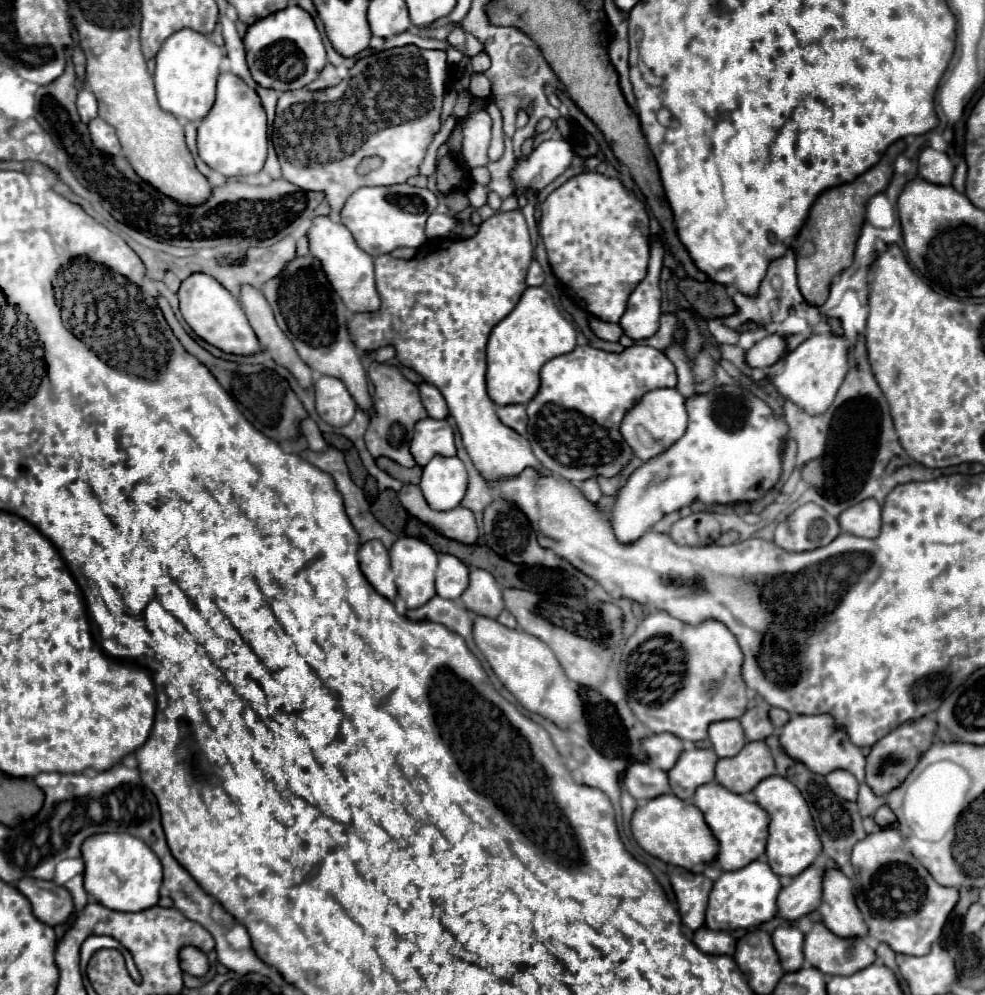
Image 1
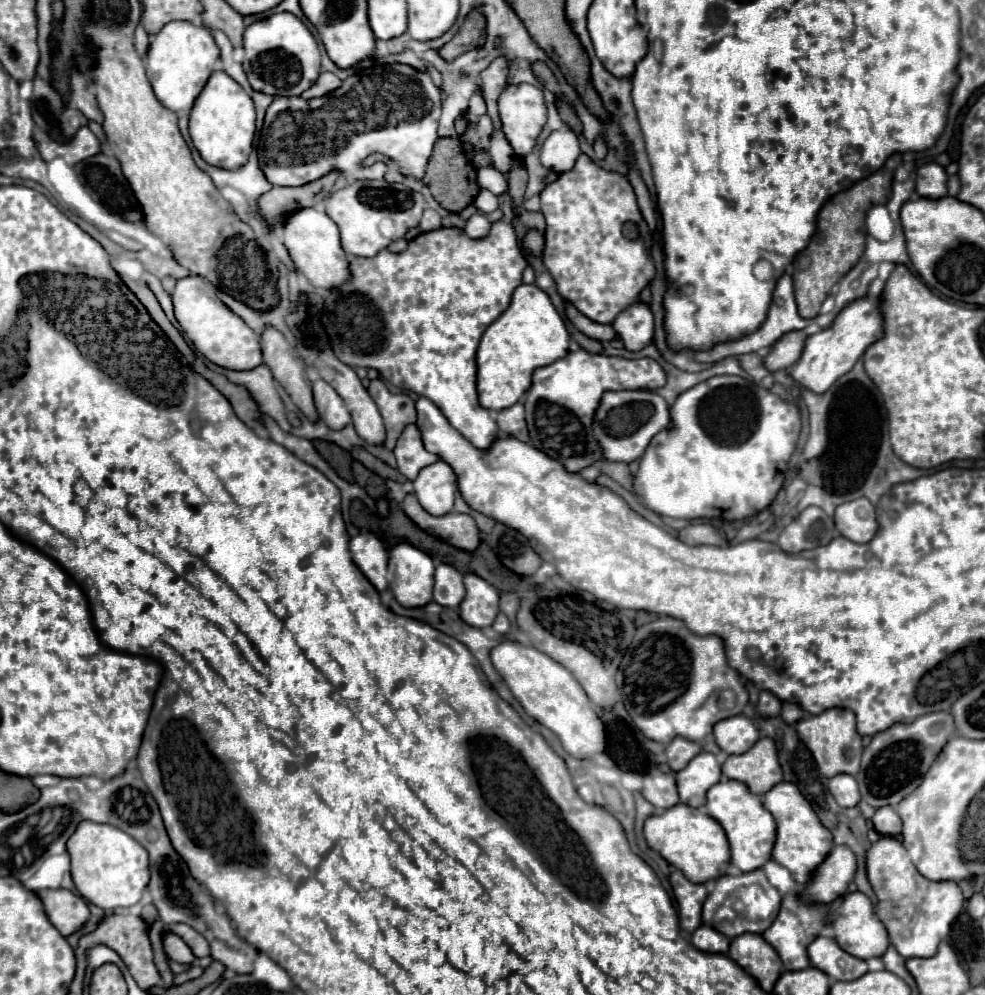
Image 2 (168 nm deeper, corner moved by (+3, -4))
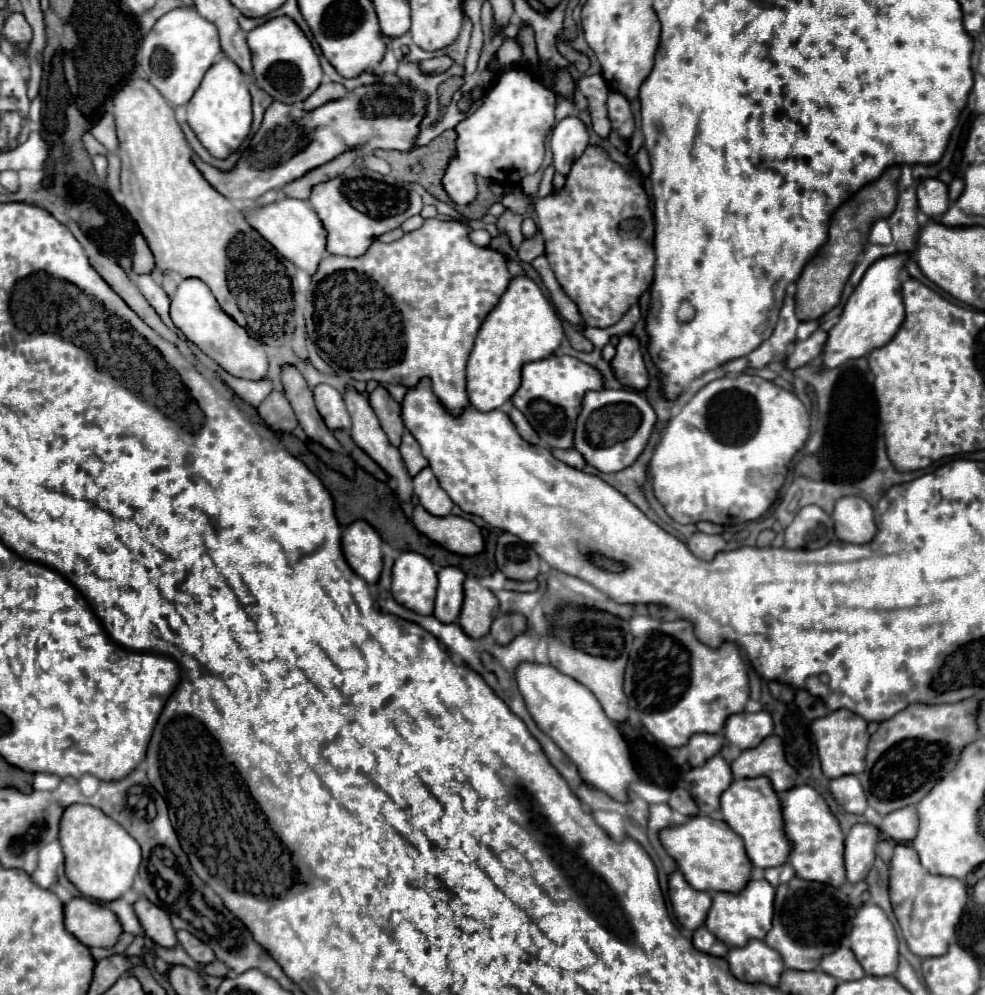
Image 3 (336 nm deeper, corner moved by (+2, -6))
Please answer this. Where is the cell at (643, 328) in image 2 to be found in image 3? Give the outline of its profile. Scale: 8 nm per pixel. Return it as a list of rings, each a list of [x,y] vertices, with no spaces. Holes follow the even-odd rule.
[[[633,334],[621,336],[621,340],[617,344],[617,354],[611,360],[611,366],[613,366],[615,376],[623,384],[633,386],[637,390],[647,388],[647,384],[649,384],[647,368],[645,368],[645,362],[643,362],[639,340]]]

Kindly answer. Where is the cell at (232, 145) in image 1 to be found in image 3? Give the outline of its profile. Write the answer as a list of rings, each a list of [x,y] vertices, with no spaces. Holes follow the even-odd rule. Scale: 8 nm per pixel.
[[[221,58],[207,70],[201,86],[187,104],[187,122],[213,158],[225,160],[233,152],[237,152],[237,148],[251,132],[253,112],[251,112],[251,94],[235,62],[231,62],[229,58]]]

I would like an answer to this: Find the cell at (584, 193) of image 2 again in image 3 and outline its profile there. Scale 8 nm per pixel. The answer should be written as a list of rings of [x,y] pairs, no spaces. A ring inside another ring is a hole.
[[[589,146],[581,158],[573,162],[565,186],[545,198],[537,198],[535,212],[539,216],[539,232],[545,238],[545,256],[551,270],[565,294],[577,304],[585,324],[609,328],[619,322],[653,282],[653,214],[643,186],[617,162],[611,162],[603,148]]]

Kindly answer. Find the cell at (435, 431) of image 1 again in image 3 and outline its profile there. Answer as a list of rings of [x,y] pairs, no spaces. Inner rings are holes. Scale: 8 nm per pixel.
[[[411,432],[403,434],[403,442],[401,442],[399,452],[401,452],[401,456],[405,460],[405,466],[407,466],[411,476],[417,476],[427,466],[427,458],[421,454],[421,448],[419,448],[417,440],[411,436]]]

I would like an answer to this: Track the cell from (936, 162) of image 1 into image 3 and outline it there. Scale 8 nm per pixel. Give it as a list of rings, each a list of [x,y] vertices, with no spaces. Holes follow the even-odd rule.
[[[927,178],[927,180],[919,182],[917,200],[919,200],[919,208],[929,218],[941,218],[947,212],[947,208],[949,208],[947,184],[943,184],[937,178]]]

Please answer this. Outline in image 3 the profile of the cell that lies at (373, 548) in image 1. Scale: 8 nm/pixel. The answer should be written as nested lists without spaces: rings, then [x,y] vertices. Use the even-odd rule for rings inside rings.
[[[363,520],[343,530],[341,548],[347,564],[367,582],[377,584],[383,570],[383,552],[379,534]]]

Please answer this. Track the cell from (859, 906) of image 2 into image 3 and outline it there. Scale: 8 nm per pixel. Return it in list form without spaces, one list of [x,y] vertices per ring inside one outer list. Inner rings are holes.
[[[863,904],[855,912],[853,928],[849,934],[849,944],[851,950],[855,952],[855,958],[863,966],[865,974],[869,976],[887,976],[897,970],[897,960],[899,960],[899,942],[893,924],[889,922],[887,914],[877,906],[877,904]]]

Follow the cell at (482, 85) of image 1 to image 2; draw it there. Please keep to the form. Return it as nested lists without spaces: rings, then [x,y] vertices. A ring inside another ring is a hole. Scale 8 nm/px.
[[[476,90],[470,98],[470,106],[468,106],[468,114],[486,114],[486,104],[482,98],[482,92]]]

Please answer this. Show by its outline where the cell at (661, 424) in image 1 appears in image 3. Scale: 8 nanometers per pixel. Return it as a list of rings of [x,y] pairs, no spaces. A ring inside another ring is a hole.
[[[609,388],[587,392],[577,418],[575,450],[579,450],[587,464],[595,466],[599,472],[619,472],[641,456],[655,424],[657,414],[653,406],[637,392]]]

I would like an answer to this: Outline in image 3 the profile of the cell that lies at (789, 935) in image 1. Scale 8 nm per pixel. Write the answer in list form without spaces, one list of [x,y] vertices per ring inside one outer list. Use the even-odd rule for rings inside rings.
[[[795,876],[787,884],[777,886],[773,928],[765,936],[765,944],[783,956],[787,968],[815,970],[825,954],[839,948],[841,938],[845,936],[843,920],[845,916],[853,918],[853,914],[855,910],[849,908],[847,898],[843,898],[837,888],[821,882],[807,882]]]

